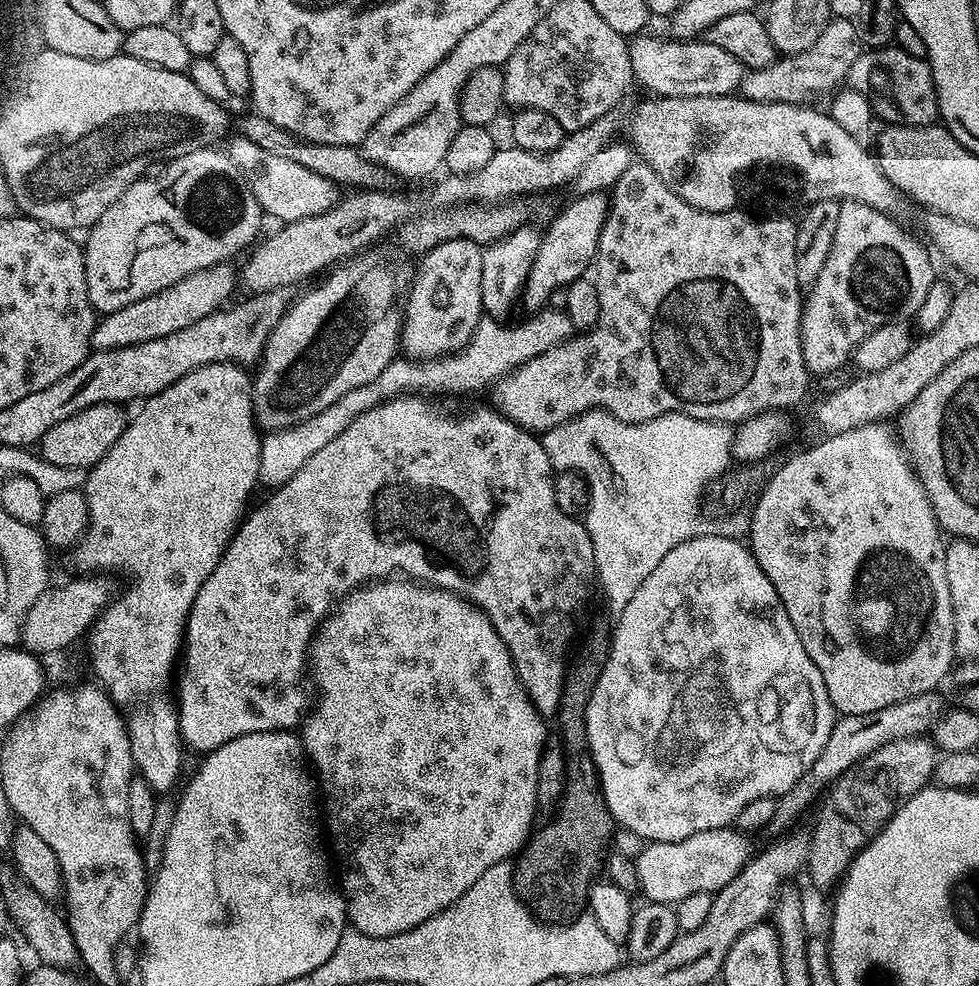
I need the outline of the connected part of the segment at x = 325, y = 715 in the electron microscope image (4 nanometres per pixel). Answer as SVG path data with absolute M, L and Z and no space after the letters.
M385 578L363 588L355 588L328 613L312 638L310 680L320 691L320 701L317 704L315 701L314 707L307 713L298 735L304 745L305 757L318 773L318 784L323 789L322 812L326 817L326 836L335 863L336 860L340 863L338 887L344 893L351 927L374 938L409 932L458 902L458 898L462 898L462 894L466 894L466 890L470 890L470 886L474 886L474 882L478 882L490 866L512 860L527 844L534 831L532 819L538 815L538 762L544 753L544 741L548 739L550 729L544 725L547 724L545 717L528 700L506 642L502 642L498 630L494 630L490 618L486 618L481 608L469 600L463 600L458 594L421 584L411 578Z

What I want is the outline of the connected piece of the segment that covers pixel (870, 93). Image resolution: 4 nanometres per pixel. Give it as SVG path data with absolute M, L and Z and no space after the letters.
M895 46L864 50L854 66L850 66L846 84L865 96L872 104L873 113L888 124L923 126L937 123L940 103L936 101L932 68L925 58L914 58Z

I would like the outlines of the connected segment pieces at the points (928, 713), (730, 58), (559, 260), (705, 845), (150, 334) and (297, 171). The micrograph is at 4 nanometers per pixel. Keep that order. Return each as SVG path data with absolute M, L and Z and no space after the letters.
M939 691L924 692L920 696L894 702L894 706L886 706L886 710L874 710L874 714L840 716L830 730L830 738L826 738L826 746L822 746L822 754L814 758L814 766L810 766L810 770L802 774L802 778L785 796L776 800L776 813L770 825L771 831L774 830L773 833L776 834L787 833L795 825L792 823L815 802L816 795L818 795L818 800L825 789L835 784L836 779L862 758L874 754L878 746L886 746L886 742L892 742L898 738L925 735L945 711L945 697L943 695L940 697L940 695Z
M640 34L628 40L628 53L630 54L630 66L632 75L637 85L641 84L645 88L645 93L652 96L669 96L670 98L698 98L699 96L731 96L737 91L736 87L741 87L746 76L744 65L734 58L734 54L726 54L722 46L714 46L703 39L659 40L656 36Z
M585 192L575 197L556 217L548 229L543 229L538 254L534 254L534 266L530 266L528 280L524 284L522 305L528 314L535 314L545 307L556 288L567 288L581 279L584 272L593 267L598 238L608 217L609 197L603 192Z
M729 826L726 828L719 828L718 830L702 830L702 834L690 834L690 838L682 838L678 842L648 842L645 843L644 848L640 851L640 855L636 857L636 873L638 874L638 882L640 883L638 892L639 895L644 895L645 901L653 904L671 904L675 905L682 898L690 898L690 894L702 894L703 892L718 893L722 890L722 886L726 886L732 881L737 874L739 874L744 867L748 864L748 861L752 859L754 855L754 847L748 840L749 837L745 835L743 831L737 830L735 827Z
M225 262L186 274L186 278L174 282L174 286L166 286L166 290L158 290L158 294L150 294L150 298L138 298L138 302L130 302L130 306L122 306L122 310L103 313L94 326L93 349L105 352L138 346L138 342L154 342L154 338L178 334L178 330L186 330L186 326L194 326L194 322L220 311L233 299L232 291L238 288L238 272L232 266Z
M241 134L233 135L227 144L228 156L234 162L234 166L242 170L265 217L273 216L274 219L280 220L276 222L301 220L322 214L338 203L337 185L322 178L322 174L314 174L314 170L306 170L306 166L298 166L298 162L290 162L290 158L282 158L281 155L262 150L257 143L250 142L250 139Z

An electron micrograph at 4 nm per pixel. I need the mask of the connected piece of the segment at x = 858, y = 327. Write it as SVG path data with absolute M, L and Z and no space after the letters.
M859 199L846 200L840 204L838 230L834 230L834 246L830 246L830 258L826 258L822 274L818 274L816 283L804 300L800 337L804 365L812 374L836 372L844 363L847 365L858 342L862 342L866 334L874 334L878 326L886 326L892 320L915 317L922 302L926 302L930 286L938 279L938 272L932 269L932 260L928 257L927 250L906 229L899 228L886 213L864 203L863 199Z

